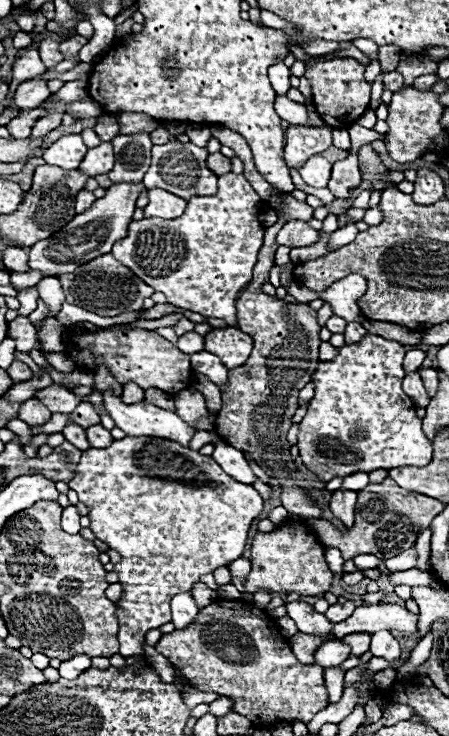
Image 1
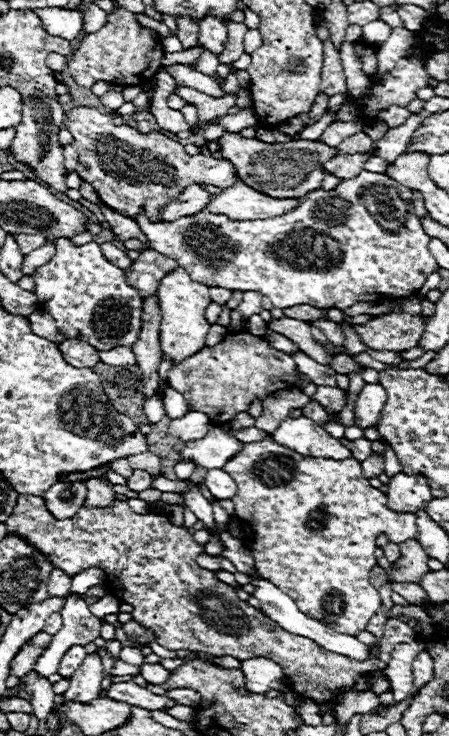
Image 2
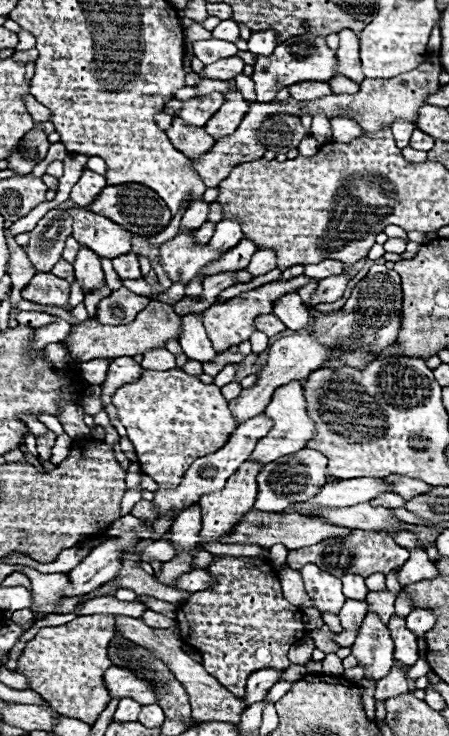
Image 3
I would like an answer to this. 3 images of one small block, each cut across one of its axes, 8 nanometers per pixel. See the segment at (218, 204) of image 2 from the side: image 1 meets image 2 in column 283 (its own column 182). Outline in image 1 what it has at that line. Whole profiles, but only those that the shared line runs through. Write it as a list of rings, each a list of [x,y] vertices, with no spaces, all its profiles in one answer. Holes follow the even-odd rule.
[[[154,188],[154,190],[148,190],[148,206],[144,208],[144,216],[146,218],[178,218],[180,214],[184,214],[186,210],[186,200],[182,200],[180,196],[176,194],[170,194],[166,190],[160,190],[160,188]]]

